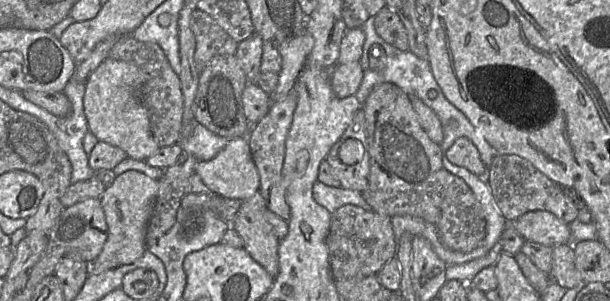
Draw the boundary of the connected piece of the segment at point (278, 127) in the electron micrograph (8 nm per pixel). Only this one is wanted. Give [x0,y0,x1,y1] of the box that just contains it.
[247,88,297,222]

